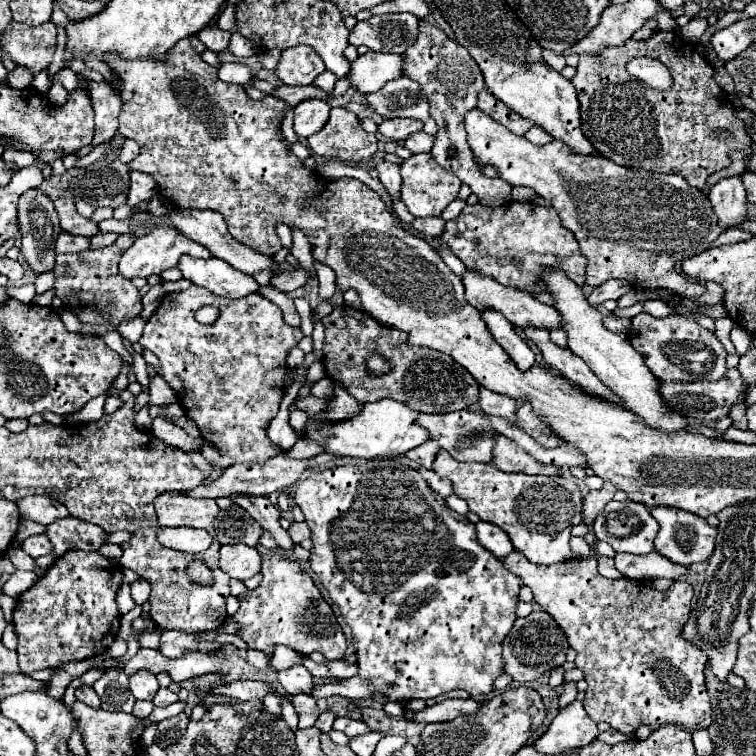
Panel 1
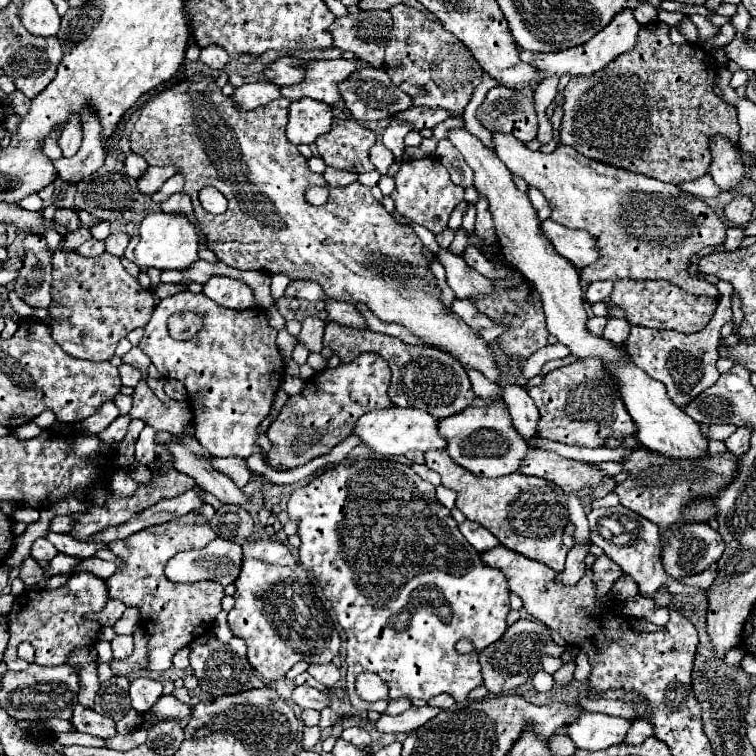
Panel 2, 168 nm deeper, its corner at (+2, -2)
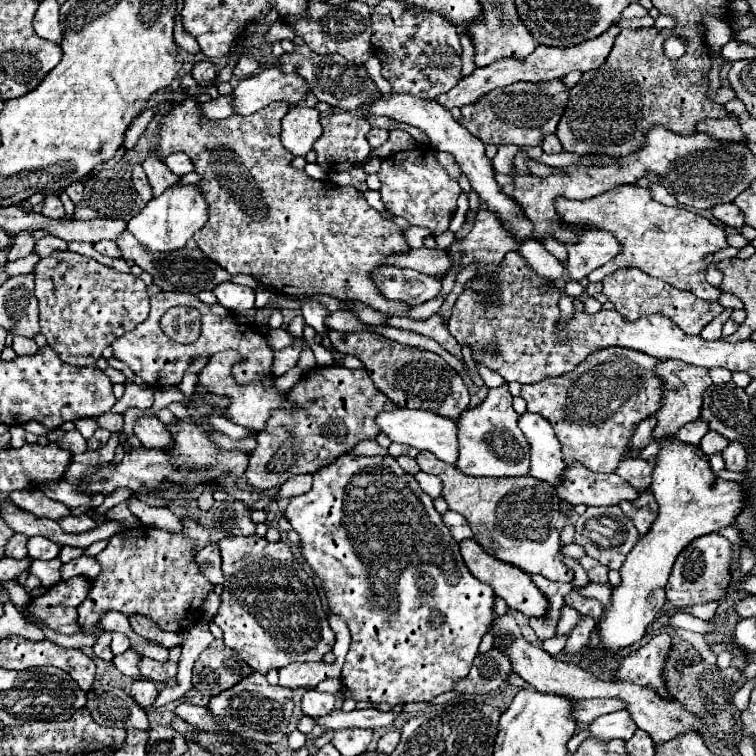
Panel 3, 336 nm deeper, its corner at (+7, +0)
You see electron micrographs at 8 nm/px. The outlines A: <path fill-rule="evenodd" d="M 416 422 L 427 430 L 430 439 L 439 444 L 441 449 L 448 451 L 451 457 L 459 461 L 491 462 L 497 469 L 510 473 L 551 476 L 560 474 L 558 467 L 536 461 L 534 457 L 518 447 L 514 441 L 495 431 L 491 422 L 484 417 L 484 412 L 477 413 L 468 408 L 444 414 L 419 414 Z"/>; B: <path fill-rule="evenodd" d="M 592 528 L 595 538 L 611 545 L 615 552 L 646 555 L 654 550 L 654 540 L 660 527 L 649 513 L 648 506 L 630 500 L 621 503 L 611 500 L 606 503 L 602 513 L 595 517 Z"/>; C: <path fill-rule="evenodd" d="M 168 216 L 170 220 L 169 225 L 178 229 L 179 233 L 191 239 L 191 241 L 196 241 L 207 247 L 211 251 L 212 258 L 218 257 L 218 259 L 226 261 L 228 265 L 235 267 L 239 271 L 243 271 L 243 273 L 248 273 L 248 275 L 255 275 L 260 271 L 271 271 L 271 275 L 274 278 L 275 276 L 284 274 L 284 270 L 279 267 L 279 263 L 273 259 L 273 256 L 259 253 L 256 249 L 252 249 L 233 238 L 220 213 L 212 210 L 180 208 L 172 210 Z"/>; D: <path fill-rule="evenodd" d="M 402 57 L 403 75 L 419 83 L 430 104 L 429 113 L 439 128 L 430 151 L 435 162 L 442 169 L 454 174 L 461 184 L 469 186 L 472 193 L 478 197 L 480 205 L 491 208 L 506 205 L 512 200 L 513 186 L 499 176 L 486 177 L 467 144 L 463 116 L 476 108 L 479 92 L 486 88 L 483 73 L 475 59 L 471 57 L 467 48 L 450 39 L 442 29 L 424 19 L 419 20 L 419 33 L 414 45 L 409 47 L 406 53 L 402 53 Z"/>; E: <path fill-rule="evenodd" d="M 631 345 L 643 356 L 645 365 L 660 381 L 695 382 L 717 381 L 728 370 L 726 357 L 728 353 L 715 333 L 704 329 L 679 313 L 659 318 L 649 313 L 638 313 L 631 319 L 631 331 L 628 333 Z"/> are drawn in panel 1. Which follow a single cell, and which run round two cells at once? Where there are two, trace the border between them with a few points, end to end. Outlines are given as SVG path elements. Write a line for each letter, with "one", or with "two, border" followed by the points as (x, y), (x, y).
A: two, border (497, 433), (491, 438), (493, 442), (491, 461)
B: one
C: one
D: one
E: one

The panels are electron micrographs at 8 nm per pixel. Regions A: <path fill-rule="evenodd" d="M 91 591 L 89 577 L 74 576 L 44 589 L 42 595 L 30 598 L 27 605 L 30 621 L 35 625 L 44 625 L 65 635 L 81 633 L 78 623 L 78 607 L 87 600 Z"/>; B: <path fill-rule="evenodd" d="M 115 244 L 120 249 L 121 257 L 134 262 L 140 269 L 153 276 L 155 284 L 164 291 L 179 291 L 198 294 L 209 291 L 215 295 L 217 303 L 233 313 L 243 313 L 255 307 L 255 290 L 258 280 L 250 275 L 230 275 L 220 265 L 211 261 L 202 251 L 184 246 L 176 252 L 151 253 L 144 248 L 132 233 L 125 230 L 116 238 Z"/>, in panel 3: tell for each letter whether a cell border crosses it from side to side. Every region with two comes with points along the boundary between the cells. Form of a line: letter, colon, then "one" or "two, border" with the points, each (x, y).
A: one
B: two, border (254, 290), (247, 285), (225, 280), (221, 281), (211, 292)

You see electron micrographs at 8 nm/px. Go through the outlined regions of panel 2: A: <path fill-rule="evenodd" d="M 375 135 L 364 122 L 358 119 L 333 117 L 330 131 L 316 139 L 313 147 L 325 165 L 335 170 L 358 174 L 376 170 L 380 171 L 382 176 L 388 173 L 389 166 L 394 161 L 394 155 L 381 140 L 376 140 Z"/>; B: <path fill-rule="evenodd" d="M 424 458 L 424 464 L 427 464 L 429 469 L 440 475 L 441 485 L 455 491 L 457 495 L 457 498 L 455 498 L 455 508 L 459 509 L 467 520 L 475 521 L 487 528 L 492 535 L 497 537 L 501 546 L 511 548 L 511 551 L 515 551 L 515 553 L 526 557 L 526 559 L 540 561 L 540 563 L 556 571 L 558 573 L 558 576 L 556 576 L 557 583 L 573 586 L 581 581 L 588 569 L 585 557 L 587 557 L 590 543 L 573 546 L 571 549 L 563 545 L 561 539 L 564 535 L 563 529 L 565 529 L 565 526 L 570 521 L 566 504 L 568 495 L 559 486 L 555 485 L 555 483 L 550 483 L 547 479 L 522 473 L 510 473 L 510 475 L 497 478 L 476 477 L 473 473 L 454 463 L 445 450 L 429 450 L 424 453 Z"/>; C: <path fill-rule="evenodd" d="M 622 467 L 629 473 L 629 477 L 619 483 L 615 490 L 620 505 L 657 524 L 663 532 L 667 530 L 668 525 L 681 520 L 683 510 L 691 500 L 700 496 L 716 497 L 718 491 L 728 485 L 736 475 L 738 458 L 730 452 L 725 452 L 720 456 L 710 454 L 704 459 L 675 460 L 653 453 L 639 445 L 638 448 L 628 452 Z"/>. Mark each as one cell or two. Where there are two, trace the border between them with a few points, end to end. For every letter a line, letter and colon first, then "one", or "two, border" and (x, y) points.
A: two, border (376, 140), (368, 149), (369, 159), (375, 169)
B: two, border (570, 549), (565, 555), (563, 569), (558, 574)
C: one

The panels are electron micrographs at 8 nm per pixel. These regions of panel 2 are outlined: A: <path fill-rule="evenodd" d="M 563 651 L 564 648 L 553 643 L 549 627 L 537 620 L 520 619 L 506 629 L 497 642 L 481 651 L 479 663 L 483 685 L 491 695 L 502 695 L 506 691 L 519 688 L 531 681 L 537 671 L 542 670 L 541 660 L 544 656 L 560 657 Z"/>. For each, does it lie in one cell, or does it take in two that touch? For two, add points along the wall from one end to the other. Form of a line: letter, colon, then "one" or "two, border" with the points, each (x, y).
A: one

